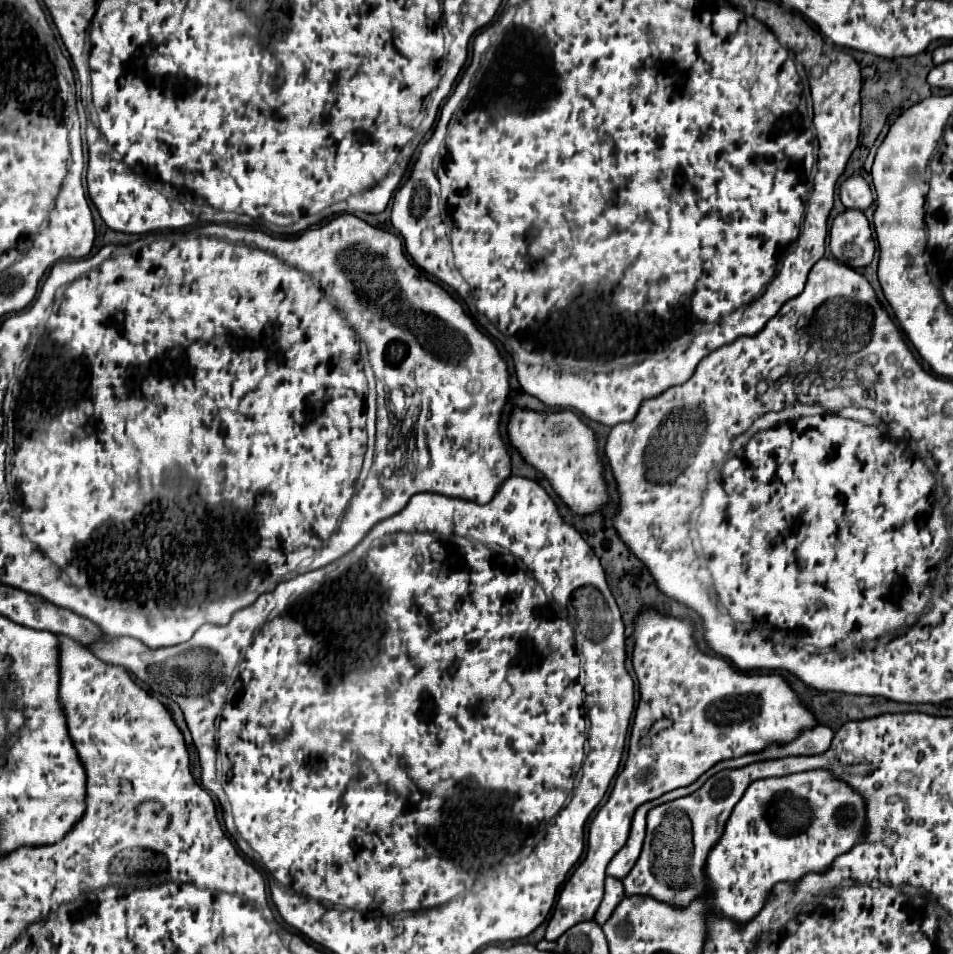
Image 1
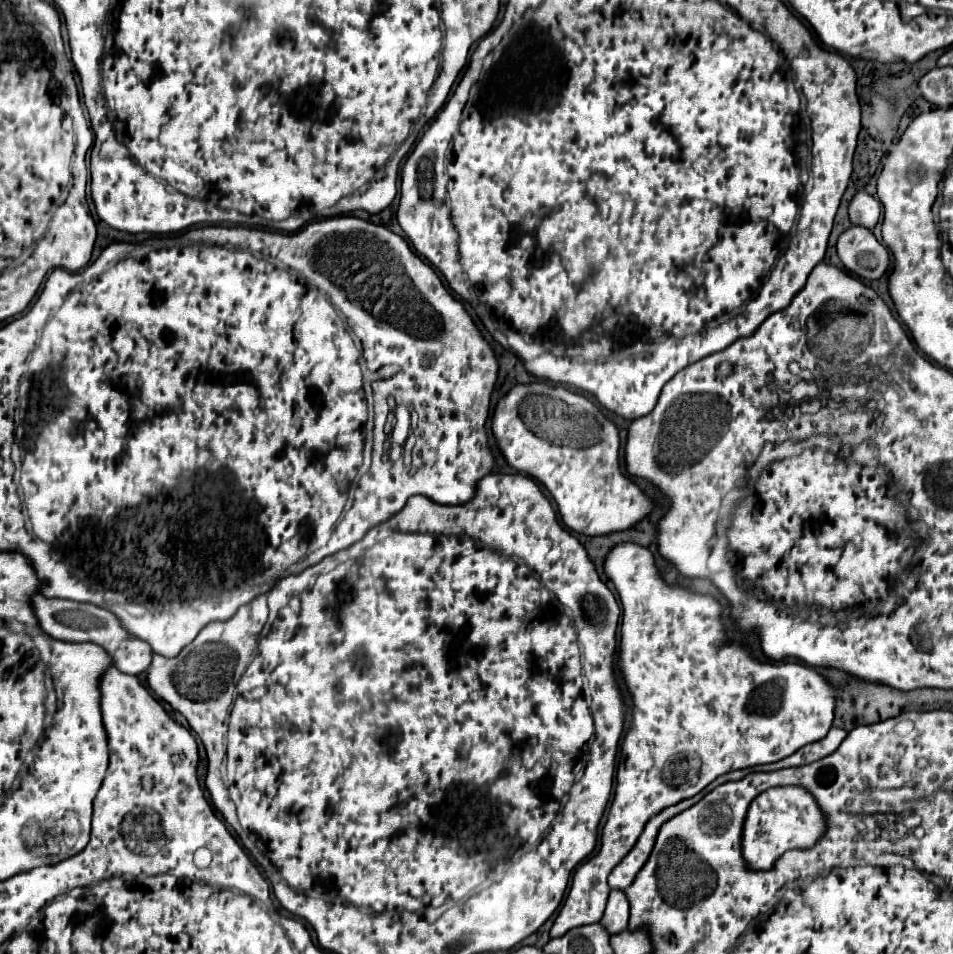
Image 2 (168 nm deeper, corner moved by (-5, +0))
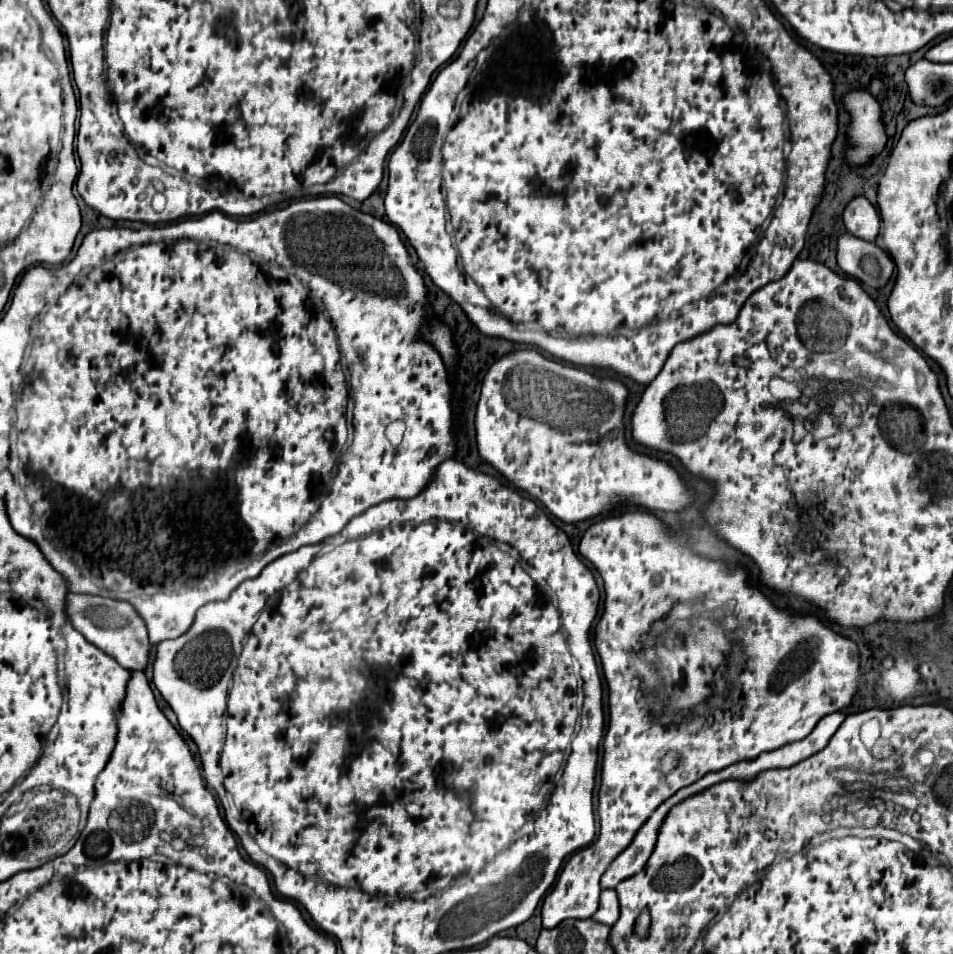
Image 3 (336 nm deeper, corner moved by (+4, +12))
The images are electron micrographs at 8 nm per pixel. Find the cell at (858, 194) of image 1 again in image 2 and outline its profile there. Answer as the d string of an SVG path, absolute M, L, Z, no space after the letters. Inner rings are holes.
M859 192L849 204L849 220L855 226L873 230L881 216L881 202L867 192Z

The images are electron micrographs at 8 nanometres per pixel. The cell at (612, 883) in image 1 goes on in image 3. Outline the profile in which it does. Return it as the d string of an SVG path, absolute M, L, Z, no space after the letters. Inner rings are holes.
M602 890L600 894L600 908L598 912L592 916L596 922L602 922L602 924L608 924L612 926L620 916L620 904L618 904L618 896L616 896L616 890Z

